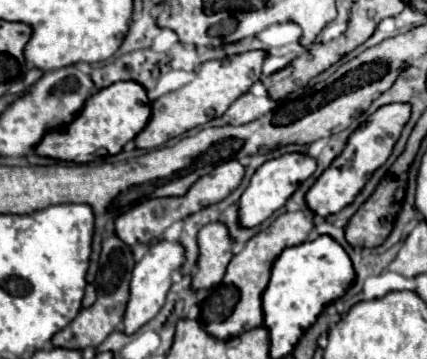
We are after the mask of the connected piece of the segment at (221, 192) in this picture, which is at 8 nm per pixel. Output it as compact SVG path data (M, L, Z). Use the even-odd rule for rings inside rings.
M230 160L230 162L224 162L222 166L216 166L210 174L198 178L198 182L194 182L194 186L190 186L190 190L184 194L184 196L178 197L166 197L166 198L152 198L152 200L146 200L134 208L130 208L126 214L118 216L118 220L114 222L114 228L116 228L116 236L126 242L128 246L138 246L138 244L150 244L150 242L156 242L162 238L164 230L174 224L176 220L182 220L194 212L198 212L200 208L206 208L206 206L212 206L220 200L224 200L242 180L244 176L244 168L238 160Z

